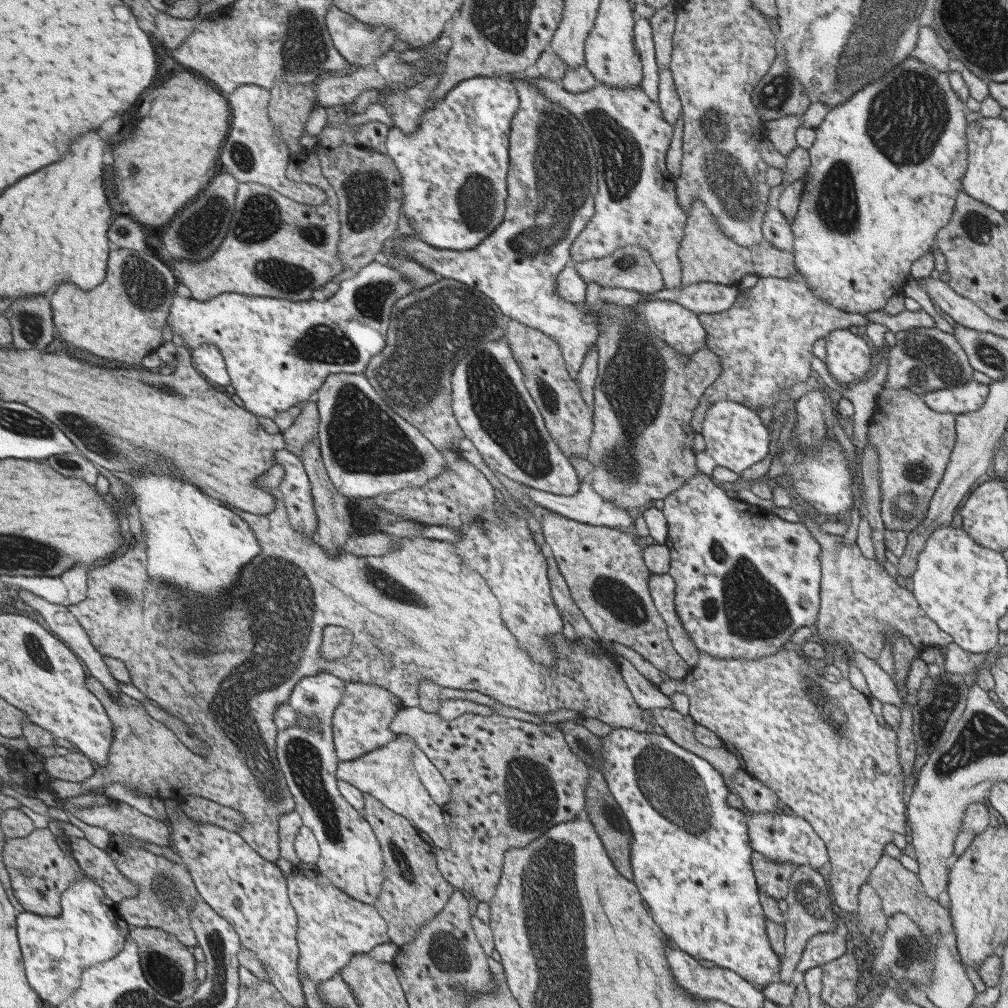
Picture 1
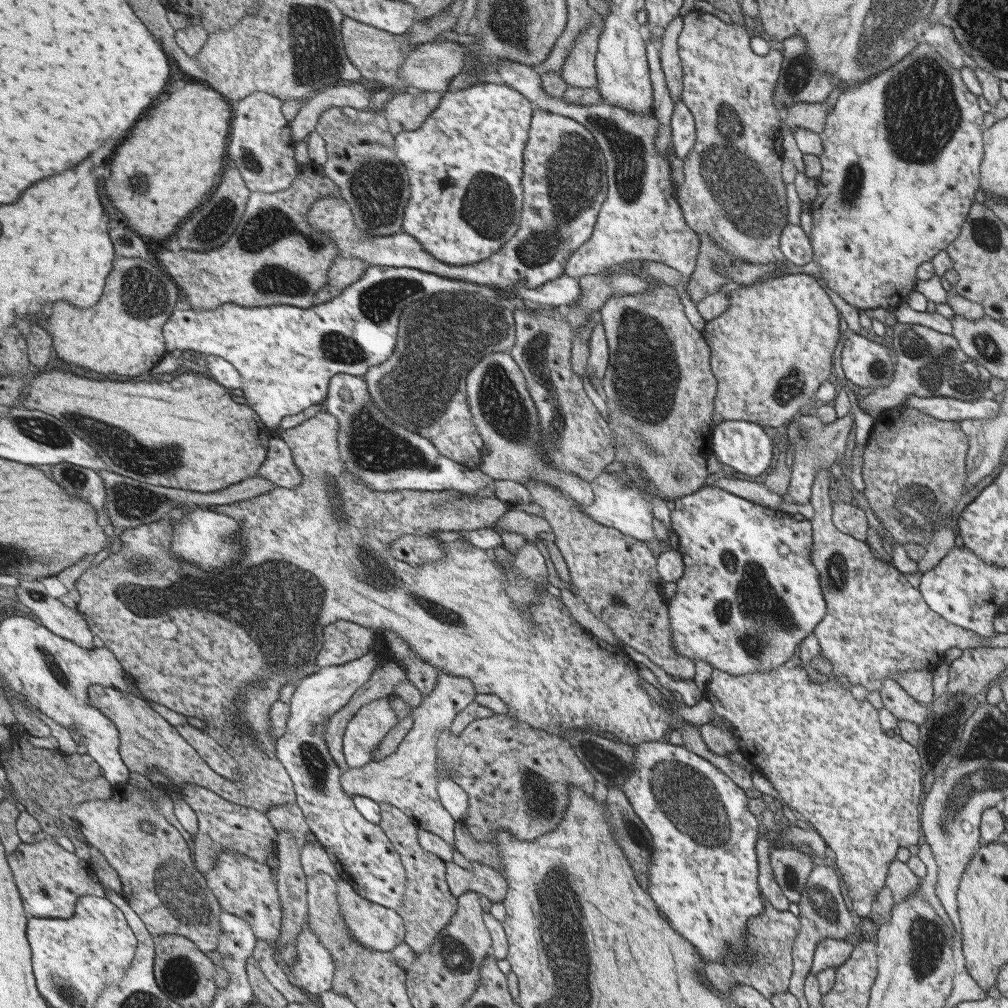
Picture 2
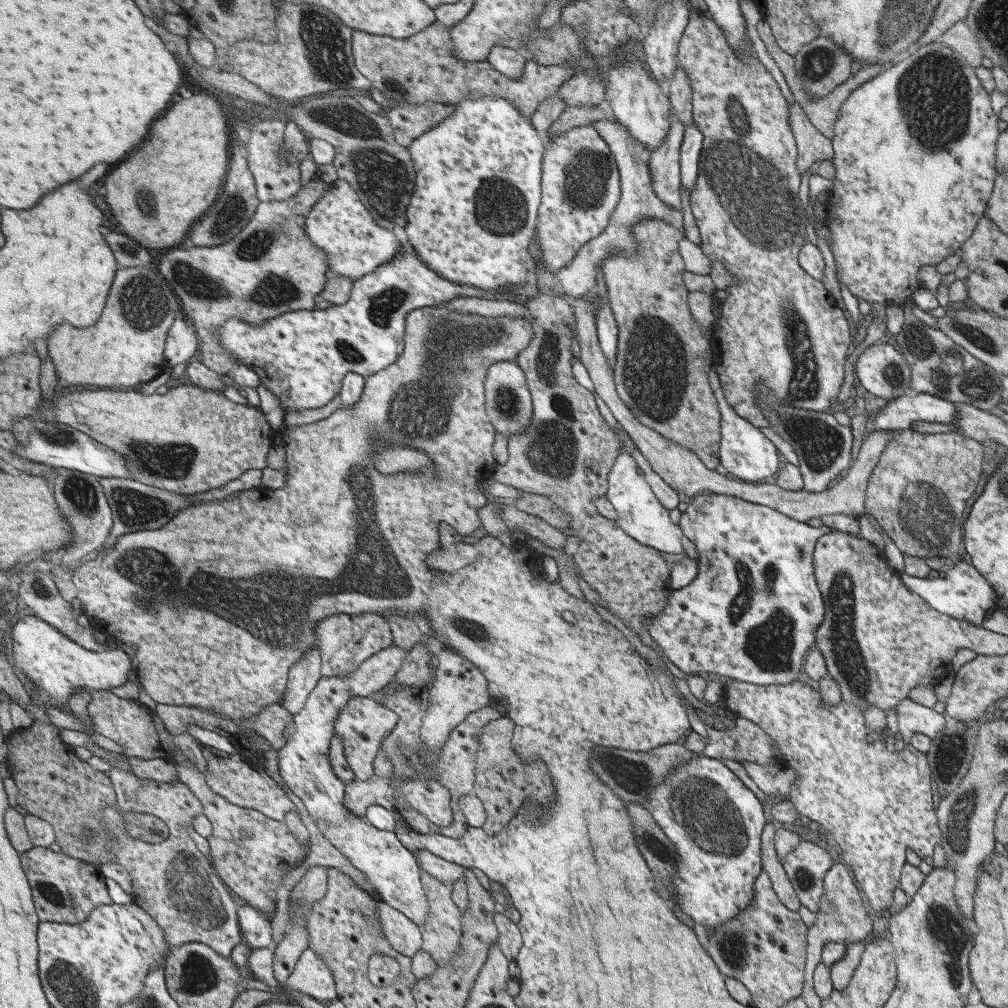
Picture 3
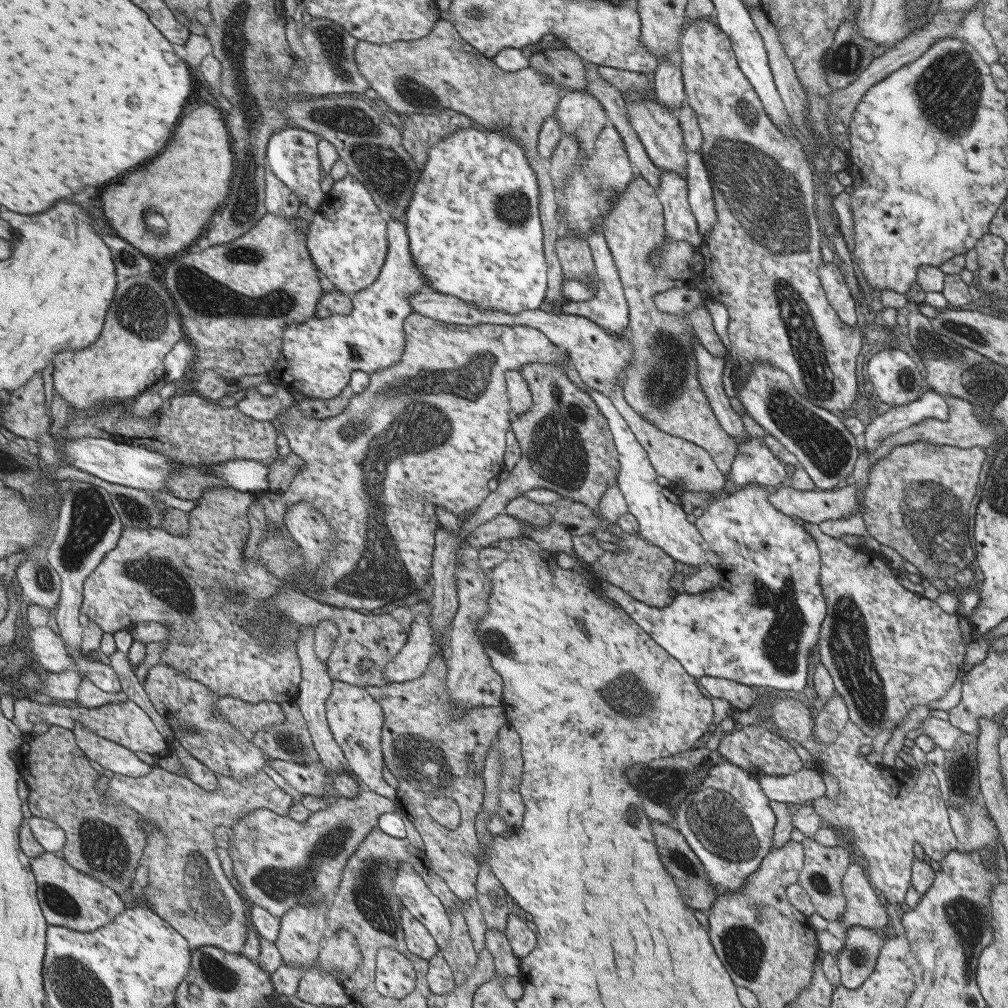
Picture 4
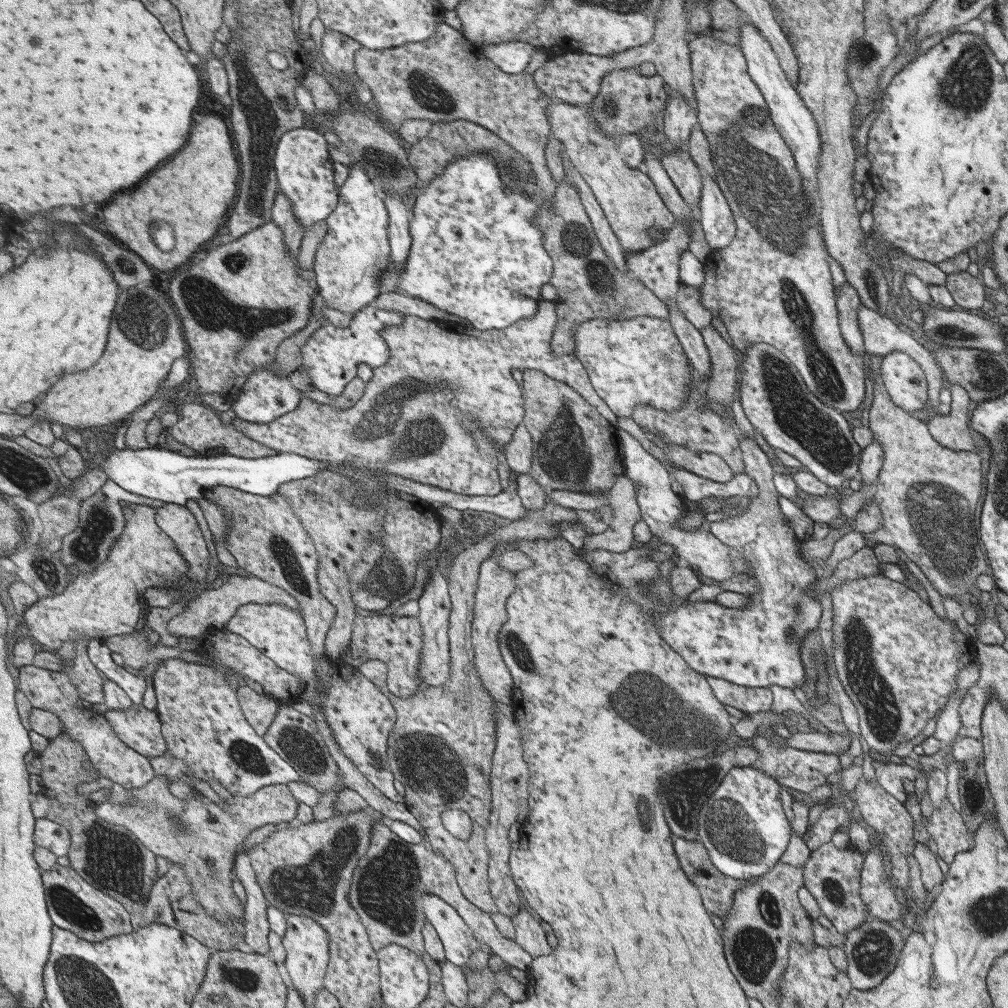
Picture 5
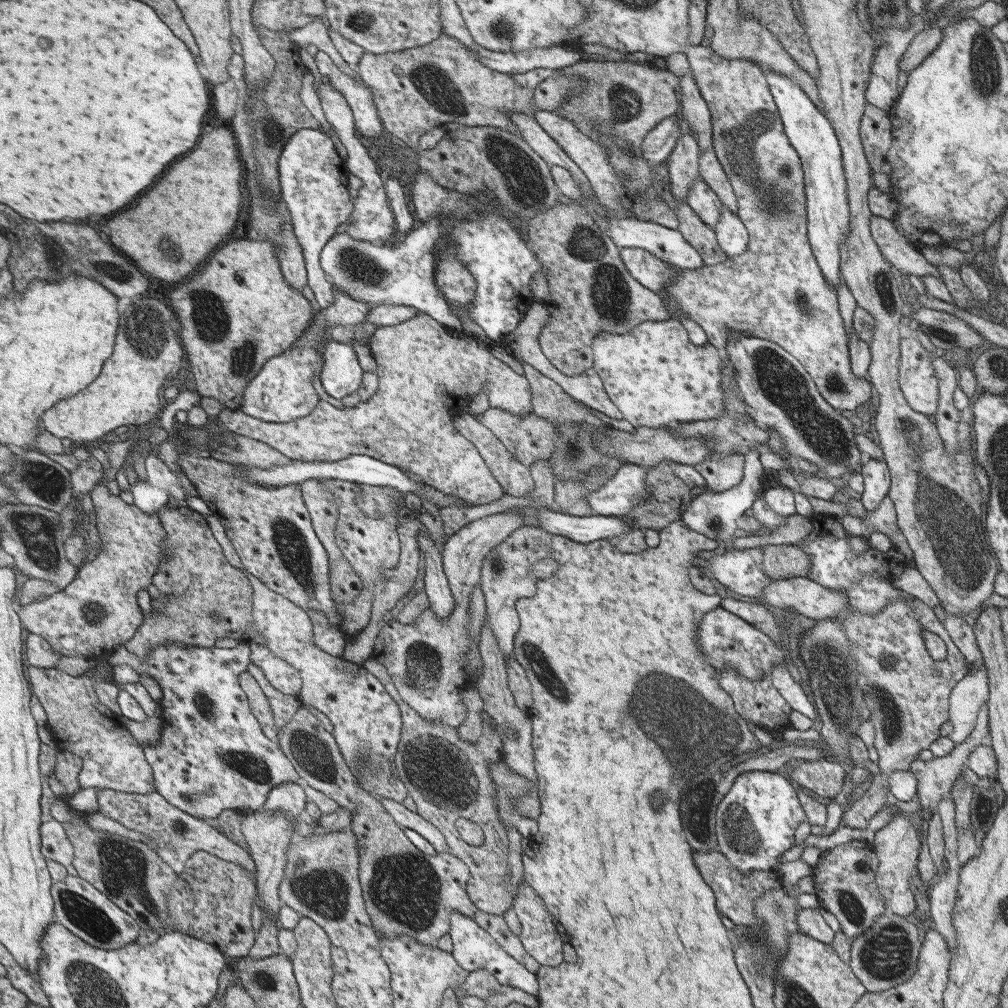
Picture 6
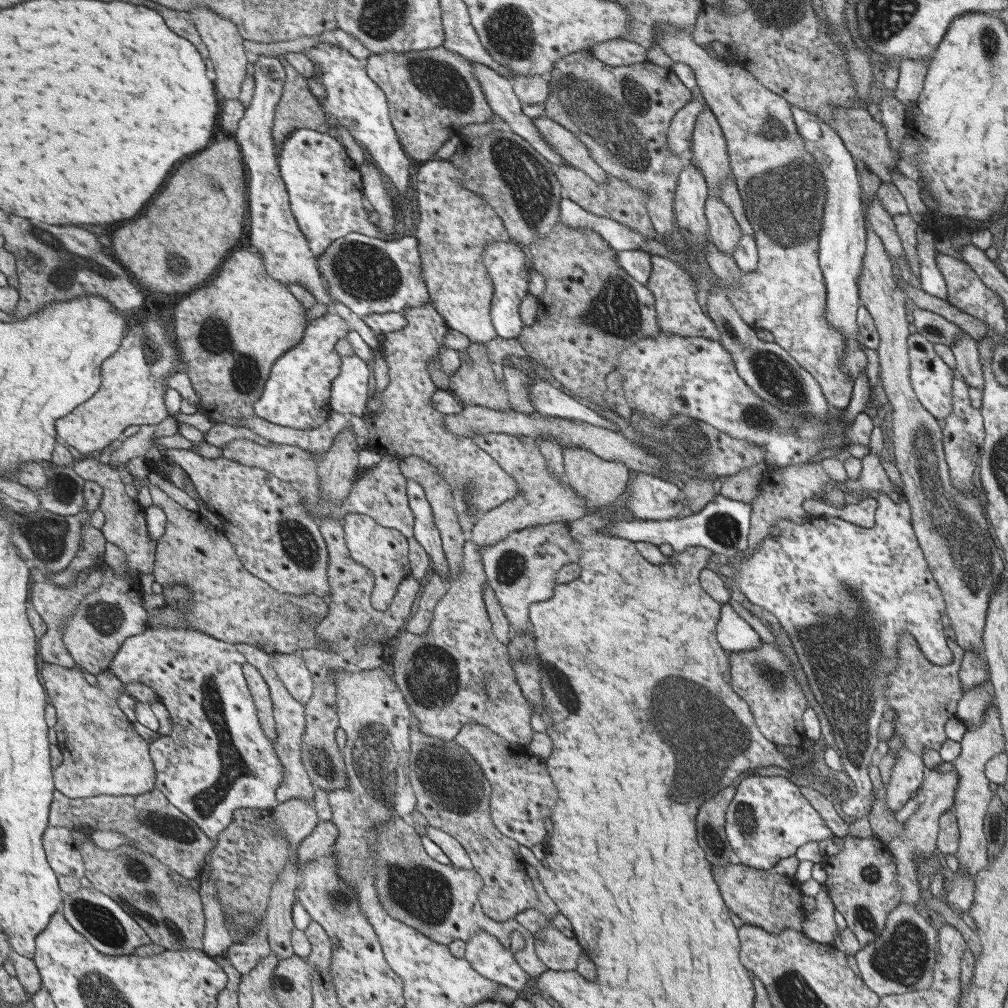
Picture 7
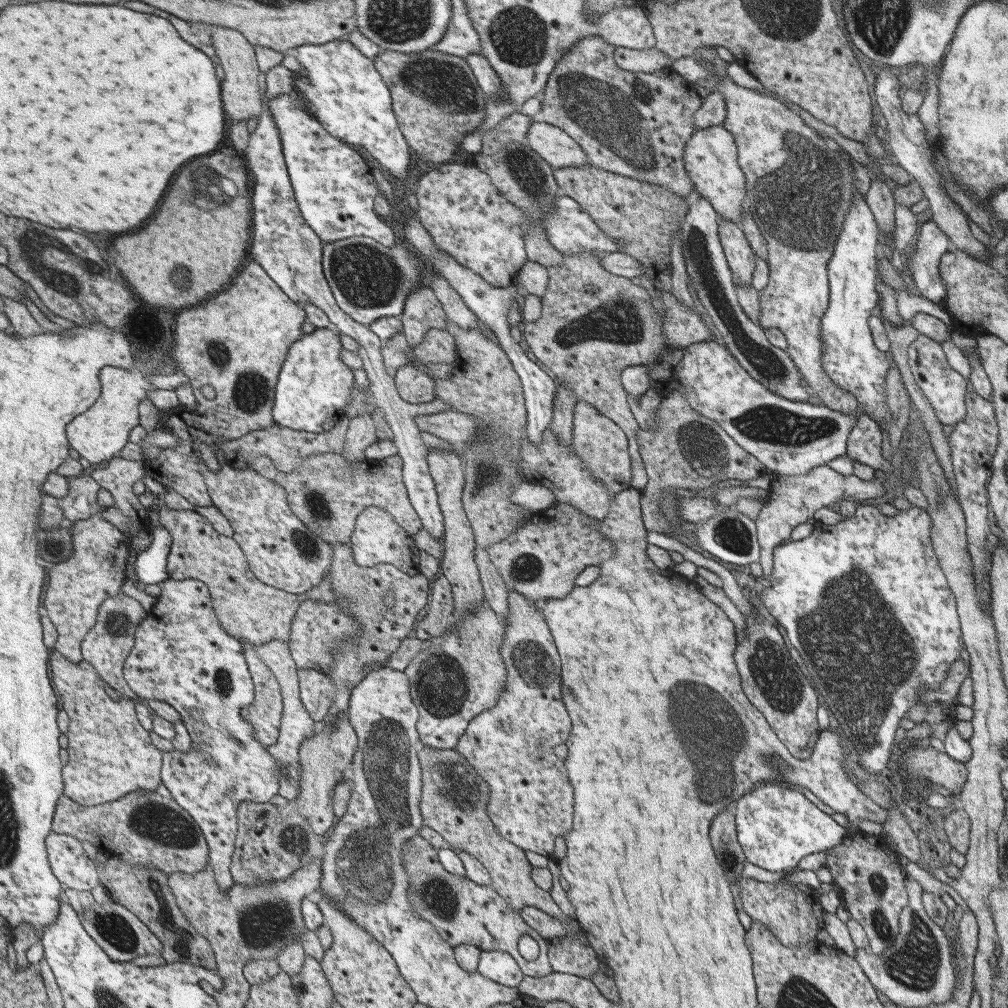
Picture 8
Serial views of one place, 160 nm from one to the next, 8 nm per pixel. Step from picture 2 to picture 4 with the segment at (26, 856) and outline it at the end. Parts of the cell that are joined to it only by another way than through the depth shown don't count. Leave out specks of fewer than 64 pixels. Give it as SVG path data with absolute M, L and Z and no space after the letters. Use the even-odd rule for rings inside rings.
M47 851L41 857L32 859L32 869L39 884L40 903L50 925L65 926L79 932L93 932L115 922L126 911L116 890L77 870L68 859L57 858Z

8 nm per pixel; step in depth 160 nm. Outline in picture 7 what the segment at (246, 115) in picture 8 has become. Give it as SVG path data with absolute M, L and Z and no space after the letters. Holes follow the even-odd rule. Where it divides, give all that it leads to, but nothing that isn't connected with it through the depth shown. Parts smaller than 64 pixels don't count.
M198 6L189 10L189 13L193 16L191 19L195 22L199 36L202 36L205 44L209 47L210 60L213 61L217 73L217 96L221 98L222 102L238 99L241 96L241 86L245 82L247 64L249 64L249 58L247 58L245 46L243 46L244 38L239 27L206 6Z

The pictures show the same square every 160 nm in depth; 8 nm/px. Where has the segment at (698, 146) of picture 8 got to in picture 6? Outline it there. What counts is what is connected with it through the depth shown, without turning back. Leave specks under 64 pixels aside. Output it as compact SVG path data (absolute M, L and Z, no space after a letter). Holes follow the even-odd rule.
M683 75L679 81L681 92L681 119L692 131L699 144L700 153L712 149L712 122L711 112L707 103L700 96L693 78Z

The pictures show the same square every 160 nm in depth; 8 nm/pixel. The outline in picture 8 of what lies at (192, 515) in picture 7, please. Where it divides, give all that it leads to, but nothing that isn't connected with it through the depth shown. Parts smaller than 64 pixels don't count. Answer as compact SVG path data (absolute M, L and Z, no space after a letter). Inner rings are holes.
M161 504L158 507L159 522L165 525L166 529L173 535L172 549L167 559L167 574L169 579L177 579L185 581L188 579L198 579L205 582L211 592L213 600L213 608L219 614L221 626L227 630L227 634L232 634L233 638L237 638L243 643L247 640L251 644L265 645L271 640L283 640L283 642L290 642L292 638L292 625L296 613L307 600L319 600L321 602L335 602L336 594L333 590L333 582L327 574L324 581L313 590L309 590L302 596L290 594L287 591L277 589L273 586L268 586L267 583L262 582L259 578L255 578L243 549L231 537L221 534L213 525L212 522L199 514L196 510L173 510Z

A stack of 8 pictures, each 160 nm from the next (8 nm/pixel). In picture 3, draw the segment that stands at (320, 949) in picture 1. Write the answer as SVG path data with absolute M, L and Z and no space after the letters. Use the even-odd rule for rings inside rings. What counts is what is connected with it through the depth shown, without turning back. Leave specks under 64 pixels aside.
M378 902L378 915L389 942L405 956L413 956L421 948L421 932L416 923L396 907ZM312 947L301 955L296 969L288 980L288 990L306 994L311 998L329 1003L337 1000L335 978L324 961L323 955Z

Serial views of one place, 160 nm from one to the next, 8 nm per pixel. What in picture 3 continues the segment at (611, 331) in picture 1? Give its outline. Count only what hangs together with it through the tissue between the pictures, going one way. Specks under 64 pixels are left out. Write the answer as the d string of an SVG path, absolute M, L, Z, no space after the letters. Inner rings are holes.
M661 220L641 221L633 226L631 233L634 238L634 243L636 244L633 248L634 251L628 255L623 253L611 253L607 258L602 260L602 264L599 266L608 292L608 303L611 307L612 315L615 317L618 330L616 359L615 365L612 367L615 390L619 398L623 401L623 404L625 404L643 426L652 428L674 443L691 449L709 470L714 470L715 466L720 463L718 450L720 450L719 422L721 422L721 414L719 413L719 406L713 397L713 390L709 389L707 372L710 368L713 368L712 354L715 346L710 338L704 337L704 330L700 330L700 327L696 325L696 321L691 315L691 308L688 306L687 298L689 290L682 282L682 274L684 274L685 266L680 251L678 250L680 241L684 238L684 234L668 224L665 224L665 222L661 222Z

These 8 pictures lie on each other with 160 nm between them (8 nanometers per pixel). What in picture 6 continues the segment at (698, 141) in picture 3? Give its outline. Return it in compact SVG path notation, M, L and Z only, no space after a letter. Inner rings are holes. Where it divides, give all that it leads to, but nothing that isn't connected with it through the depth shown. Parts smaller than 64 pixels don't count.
M725 206L721 207L719 221L713 228L719 248L728 256L737 256L745 252L748 232L736 214Z

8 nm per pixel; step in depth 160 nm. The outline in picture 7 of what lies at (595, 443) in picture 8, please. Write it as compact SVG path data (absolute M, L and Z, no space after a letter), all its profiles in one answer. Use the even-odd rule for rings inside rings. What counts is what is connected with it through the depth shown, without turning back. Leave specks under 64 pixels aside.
M565 447L562 449L562 457L565 484L583 497L591 508L606 506L626 490L629 472L622 462L599 458L583 447Z

